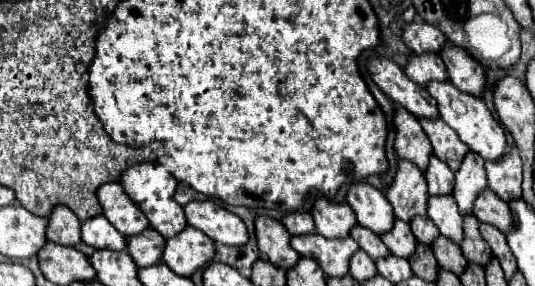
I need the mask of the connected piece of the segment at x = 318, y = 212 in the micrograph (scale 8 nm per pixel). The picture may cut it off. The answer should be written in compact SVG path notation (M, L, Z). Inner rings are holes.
M316 196L310 212L316 232L326 238L346 238L356 224L354 212L346 202L334 202L324 196Z

